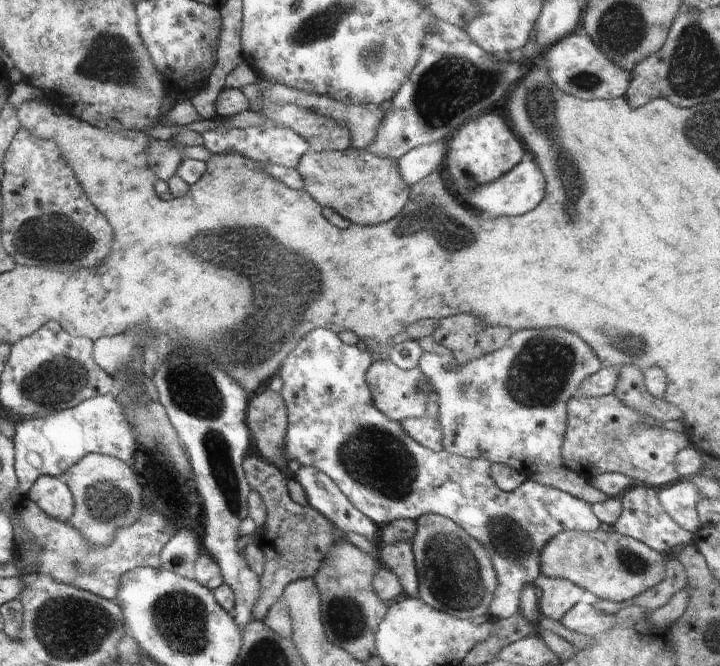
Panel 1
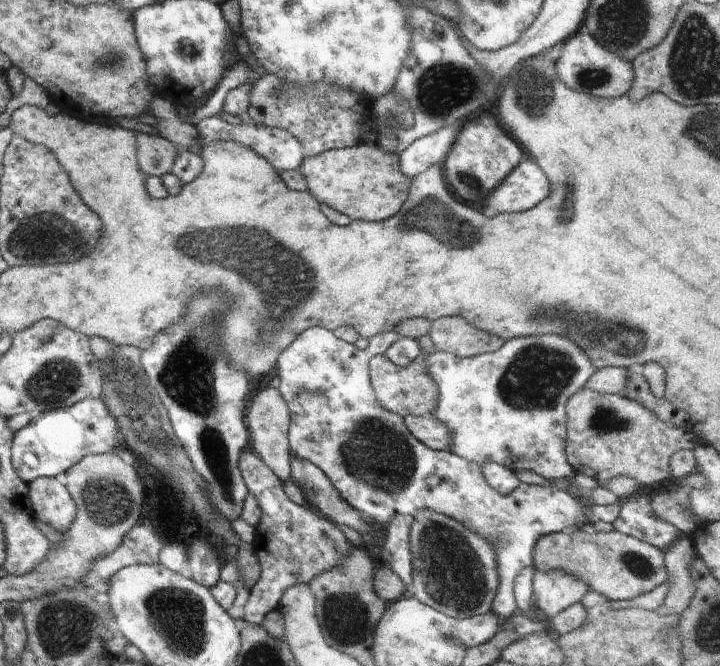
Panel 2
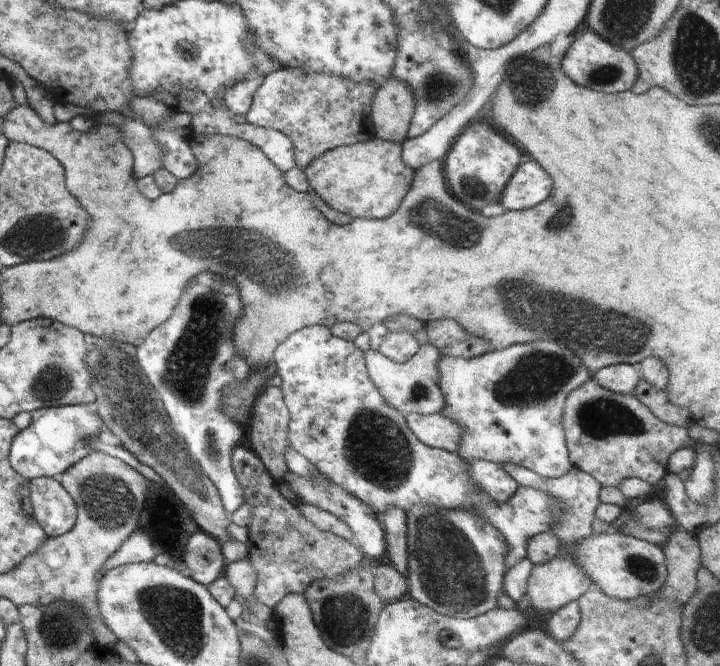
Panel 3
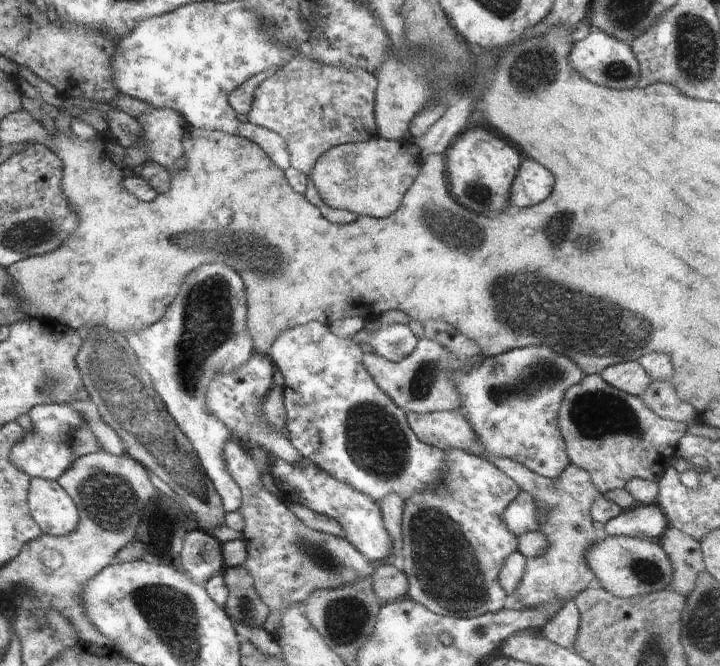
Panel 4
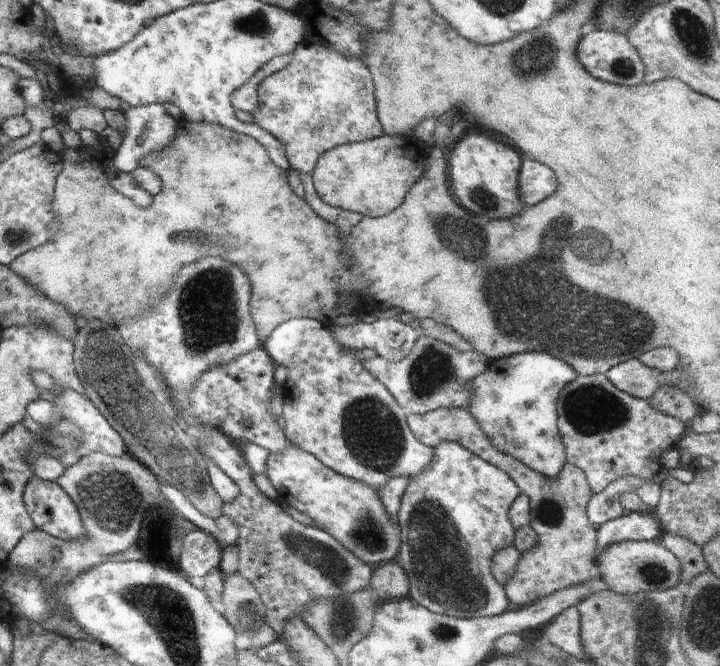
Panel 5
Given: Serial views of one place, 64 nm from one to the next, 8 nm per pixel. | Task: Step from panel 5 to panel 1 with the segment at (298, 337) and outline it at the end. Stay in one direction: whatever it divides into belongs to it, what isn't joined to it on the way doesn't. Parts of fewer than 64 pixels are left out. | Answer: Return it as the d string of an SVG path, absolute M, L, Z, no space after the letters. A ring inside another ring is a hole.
M318 328L308 332L284 358L277 372L282 380L280 394L289 419L285 439L285 459L298 460L326 474L359 512L375 524L396 520L417 520L425 513L435 513L456 522L486 550L492 560L498 585L487 613L508 619L520 611L522 590L541 574L539 555L547 541L563 531L596 531L598 518L587 501L572 497L559 489L526 480L514 491L502 491L492 481L491 464L486 458L468 459L447 451L433 452L413 440L400 421L393 420L376 408L368 382L367 371L374 363L375 352L348 346L330 330Z

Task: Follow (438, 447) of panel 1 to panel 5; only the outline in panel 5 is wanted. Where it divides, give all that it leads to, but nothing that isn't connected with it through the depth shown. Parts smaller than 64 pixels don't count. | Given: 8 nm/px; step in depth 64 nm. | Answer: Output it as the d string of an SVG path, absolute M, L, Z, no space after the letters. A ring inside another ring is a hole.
M437 408L423 415L412 413L407 415L407 424L412 434L422 441L422 444L436 448L442 442L456 442L482 460L494 464L502 472L508 473L520 493L528 496L530 526L538 534L538 542L536 548L520 553L516 572L512 574L508 584L503 586L510 603L523 607L554 592L590 583L593 580L596 571L597 530L587 515L587 504L592 496L592 490L582 470L567 462L556 476L550 478L528 468L520 460L500 452L492 444L492 440L484 436L480 424L467 408Z

